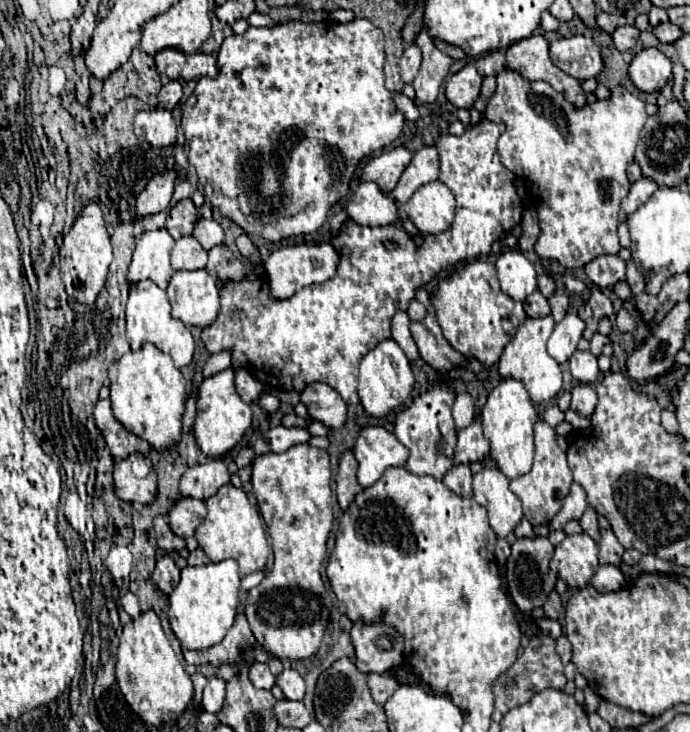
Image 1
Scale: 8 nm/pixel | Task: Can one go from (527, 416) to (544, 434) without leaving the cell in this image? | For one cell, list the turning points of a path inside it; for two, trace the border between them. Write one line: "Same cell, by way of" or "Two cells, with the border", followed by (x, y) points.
Two cells, with the border (510, 481), (513, 478), (518, 478), (523, 474), (527, 474), (527, 472), (531, 470), (535, 453), (534, 425), (538, 419)

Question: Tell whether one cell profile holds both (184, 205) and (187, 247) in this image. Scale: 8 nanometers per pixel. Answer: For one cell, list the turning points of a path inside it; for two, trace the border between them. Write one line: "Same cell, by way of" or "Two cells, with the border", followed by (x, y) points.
Two cells, with the border (176, 241), (180, 240), (181, 238), (184, 238), (185, 236), (192, 235)

